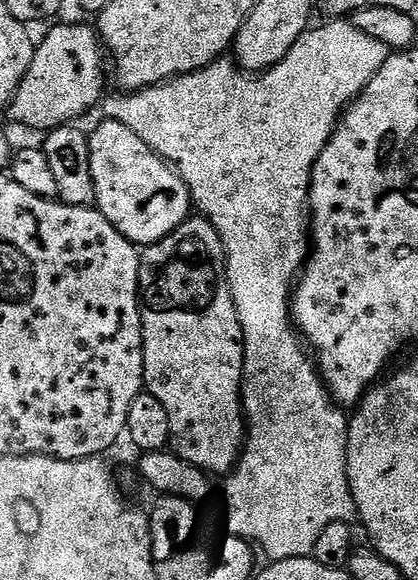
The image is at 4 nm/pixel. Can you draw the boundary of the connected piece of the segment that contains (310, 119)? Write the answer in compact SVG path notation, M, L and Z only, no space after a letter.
M335 18L331 24L323 24L320 28L308 27L301 38L277 62L277 66L258 74L248 74L231 58L214 60L207 68L196 72L187 72L184 76L174 76L161 84L154 84L151 88L143 88L140 92L127 92L123 96L108 95L102 101L102 119L116 120L121 126L129 126L149 150L156 152L161 159L166 160L175 172L185 182L191 195L194 211L202 215L217 230L227 255L227 281L229 290L233 294L233 306L237 310L237 318L241 322L243 331L243 386L241 399L243 401L243 415L245 417L245 443L239 457L239 463L231 469L226 477L227 485L223 488L223 500L227 503L227 528L230 535L250 542L260 553L267 555L268 561L284 560L285 558L301 558L312 551L321 530L329 526L329 522L351 522L356 519L355 499L351 493L351 483L347 477L347 425L349 416L340 405L331 399L327 385L320 376L318 367L309 355L304 341L301 339L291 319L291 297L297 283L297 277L302 273L304 263L309 255L309 221L311 218L311 175L317 158L321 158L321 150L325 150L331 141L331 135L339 124L339 118L347 108L365 90L365 86L385 66L389 50L377 38L369 38L369 34L361 34L354 23L343 18Z

